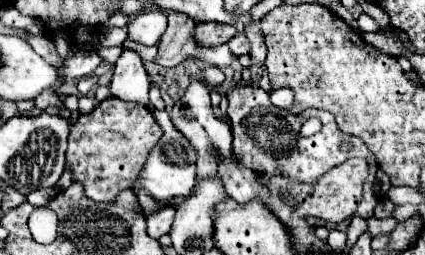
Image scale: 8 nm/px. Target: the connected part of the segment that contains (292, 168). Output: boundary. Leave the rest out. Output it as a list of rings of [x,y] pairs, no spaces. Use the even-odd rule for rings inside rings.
[[[239,86],[227,92],[227,114],[233,122],[233,152],[239,158],[239,162],[251,170],[263,170],[269,176],[281,174],[281,176],[289,176],[297,182],[317,182],[327,170],[331,170],[335,164],[345,162],[347,158],[355,158],[355,156],[363,156],[369,160],[369,178],[365,182],[363,188],[363,200],[359,202],[357,208],[357,216],[363,218],[371,218],[373,216],[373,208],[377,206],[379,198],[375,192],[375,172],[377,172],[377,160],[375,156],[367,150],[367,146],[355,138],[355,136],[347,136],[343,134],[337,124],[335,124],[335,116],[329,112],[321,112],[321,110],[305,110],[303,114],[291,114],[283,108],[277,108],[269,102],[269,94],[265,90],[261,90],[259,86]],[[307,118],[319,118],[321,120],[321,130],[309,138],[303,138],[299,134],[303,122]],[[349,142],[351,150],[343,152],[341,144]]]

